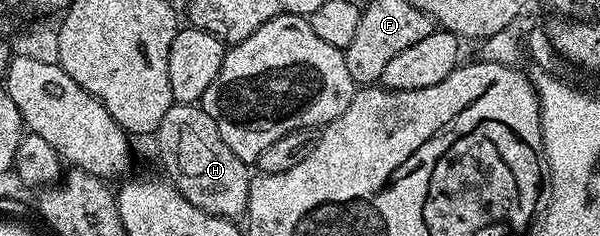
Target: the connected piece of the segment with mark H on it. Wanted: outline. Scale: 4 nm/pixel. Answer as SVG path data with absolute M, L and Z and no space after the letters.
M172 103L171 108L161 118L157 133L159 139L159 160L163 163L166 179L175 185L193 206L214 216L239 218L246 213L249 186L253 175L248 161L233 154L225 146L225 138L217 134L217 122L205 114L199 104Z

